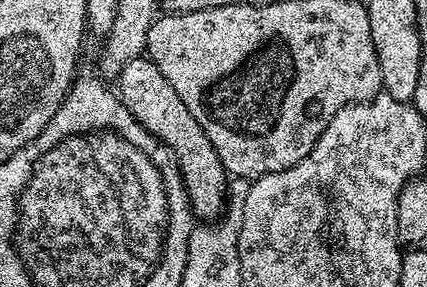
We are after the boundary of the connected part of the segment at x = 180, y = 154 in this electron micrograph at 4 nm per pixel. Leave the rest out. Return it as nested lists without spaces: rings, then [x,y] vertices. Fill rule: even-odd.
[[[146,55],[133,58],[123,64],[117,77],[117,95],[123,101],[123,105],[175,155],[175,161],[179,167],[179,173],[183,179],[183,185],[187,191],[187,200],[191,203],[191,211],[200,221],[215,222],[222,217],[227,207],[227,194],[229,191],[229,174],[223,168],[221,158],[217,158],[217,150],[213,150],[213,142],[201,130],[197,118],[189,114],[185,102],[173,86],[169,86],[165,74],[157,70],[157,66]]]

